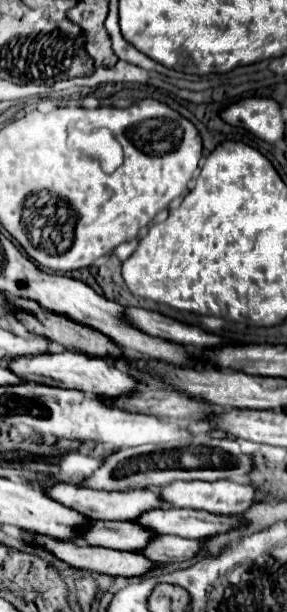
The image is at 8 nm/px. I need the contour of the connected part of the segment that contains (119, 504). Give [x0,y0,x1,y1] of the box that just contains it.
[47,482,163,520]

